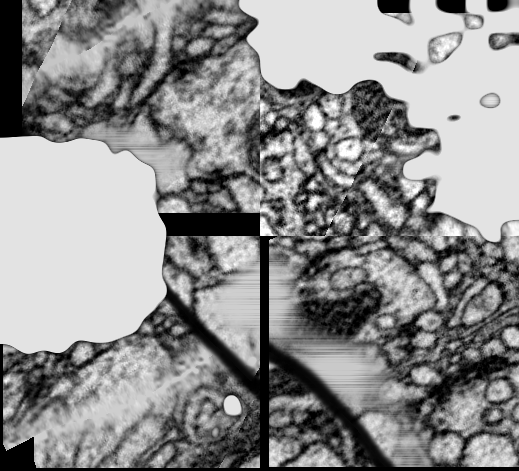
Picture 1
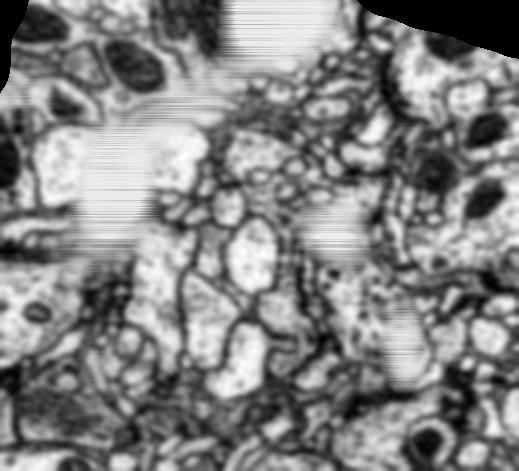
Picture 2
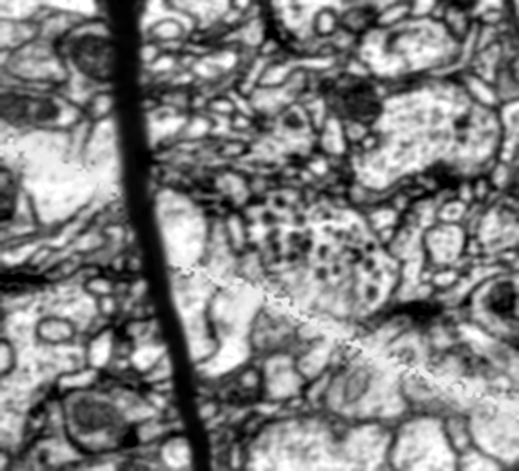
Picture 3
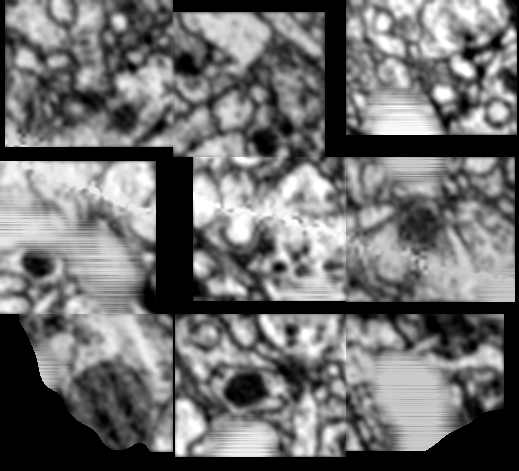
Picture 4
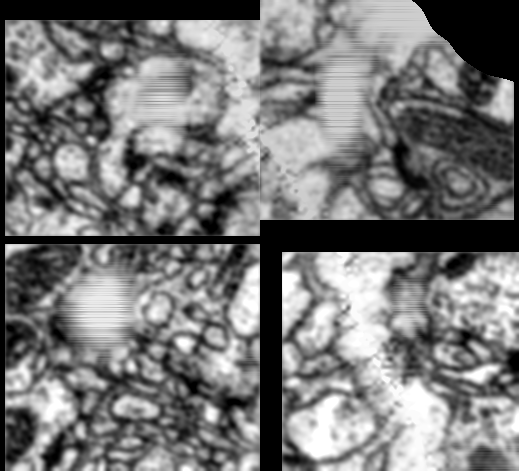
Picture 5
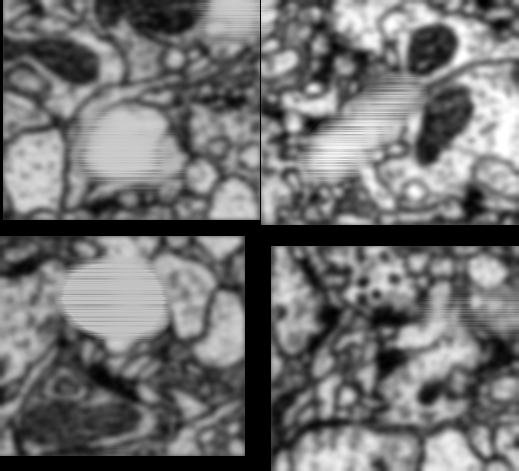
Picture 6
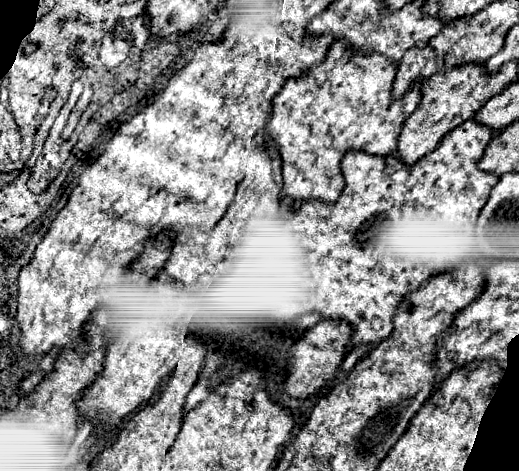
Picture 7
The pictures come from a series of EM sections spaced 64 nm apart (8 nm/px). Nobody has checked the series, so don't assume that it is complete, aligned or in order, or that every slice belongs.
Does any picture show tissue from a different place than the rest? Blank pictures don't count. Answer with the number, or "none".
7

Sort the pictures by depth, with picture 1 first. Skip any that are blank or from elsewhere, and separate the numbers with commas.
1, 5, 6, 2, 3, 4

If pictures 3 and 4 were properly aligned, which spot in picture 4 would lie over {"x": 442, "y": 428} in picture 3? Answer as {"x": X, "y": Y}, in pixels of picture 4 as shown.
{"x": 204, "y": 429}

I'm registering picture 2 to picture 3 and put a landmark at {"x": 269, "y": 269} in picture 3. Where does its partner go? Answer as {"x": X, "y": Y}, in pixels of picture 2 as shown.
{"x": 317, "y": 317}

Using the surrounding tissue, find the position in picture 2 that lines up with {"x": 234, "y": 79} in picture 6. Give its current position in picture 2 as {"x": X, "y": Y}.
{"x": 285, "y": 116}

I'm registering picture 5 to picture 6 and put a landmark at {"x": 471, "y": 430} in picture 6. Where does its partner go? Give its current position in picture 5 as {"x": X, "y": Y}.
{"x": 164, "y": 29}

